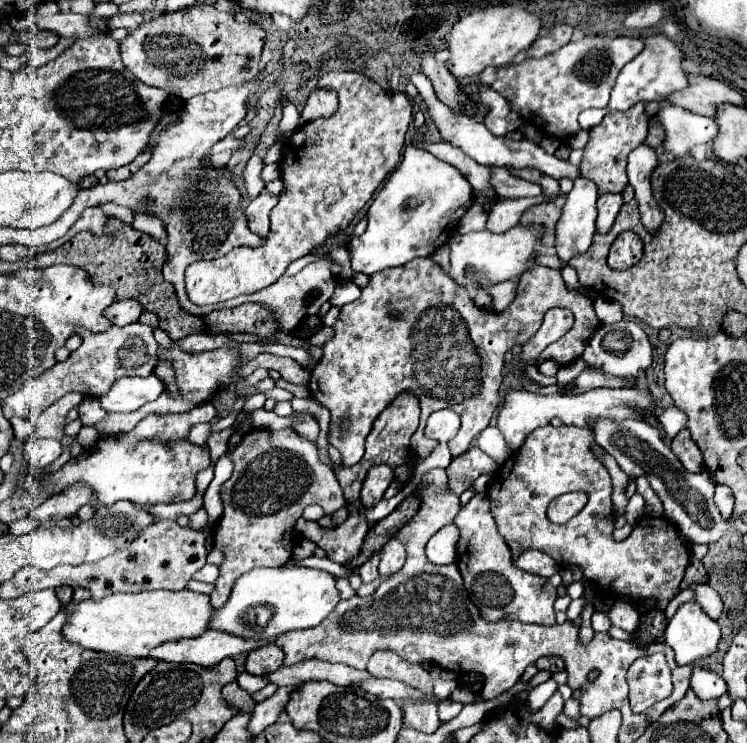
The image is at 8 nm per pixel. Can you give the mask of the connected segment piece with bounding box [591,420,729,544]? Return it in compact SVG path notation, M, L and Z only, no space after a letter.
M595 420L591 430L595 432L597 444L617 460L625 474L649 478L651 488L665 504L663 514L673 520L693 544L713 544L727 532L729 520L725 520L713 504L713 478L709 472L689 474L673 454L671 446L663 442L657 428L641 420Z

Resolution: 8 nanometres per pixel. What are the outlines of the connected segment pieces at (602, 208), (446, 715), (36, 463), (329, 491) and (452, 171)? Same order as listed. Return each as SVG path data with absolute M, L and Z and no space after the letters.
M603 194L603 196L599 196L599 202L597 202L597 208L599 208L597 230L599 232L607 232L611 228L611 224L615 222L615 216L617 216L621 206L623 206L623 196L621 194Z
M443 700L443 702L439 704L439 718L441 718L443 722L447 722L447 720L455 718L455 716L457 716L461 710L463 710L463 704L461 704L461 702Z
M29 438L25 444L25 460L33 470L41 470L61 454L61 442L53 438Z
M255 428L231 450L231 458L233 458L235 470L233 470L233 476L221 488L225 510L219 522L215 524L215 536L213 536L215 548L219 548L225 554L225 562L219 566L221 574L215 582L215 590L211 592L211 604L215 610L225 606L225 600L229 600L229 592L233 590L233 584L245 572L259 566L267 566L267 568L283 566L287 560L291 559L291 549L294 544L285 541L285 534L293 532L293 524L301 516L305 506L319 504L325 510L325 514L331 516L335 510L347 504L343 496L343 488L337 482L335 472L327 464L323 464L319 458L287 458L287 430L271 432L265 428Z
M409 144L401 164L369 206L365 234L347 244L353 270L371 276L385 268L403 266L413 258L431 256L455 234L459 218L469 210L473 200L473 188L457 168L441 162L425 148Z

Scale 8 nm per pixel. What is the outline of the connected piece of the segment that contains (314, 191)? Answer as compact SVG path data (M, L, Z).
M331 70L323 74L317 82L317 88L335 90L339 98L339 108L329 118L317 118L299 126L293 136L285 140L283 158L279 162L283 192L271 212L271 232L267 234L265 246L261 246L259 250L231 250L223 258L191 264L185 272L185 284L187 296L193 304L215 304L241 294L253 294L271 286L293 260L309 254L313 248L321 246L329 236L337 234L339 230L345 230L355 218L355 214L371 200L375 188L399 164L413 112L411 102L405 94L387 92L377 82L369 80L365 74L343 70Z

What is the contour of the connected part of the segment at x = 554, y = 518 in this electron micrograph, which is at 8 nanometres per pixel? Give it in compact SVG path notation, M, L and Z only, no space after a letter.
M569 492L569 494L563 494L563 496L555 498L555 500L549 504L547 516L549 516L551 522L565 524L565 522L571 520L575 514L579 514L585 504L587 504L585 494L581 494L581 492Z

